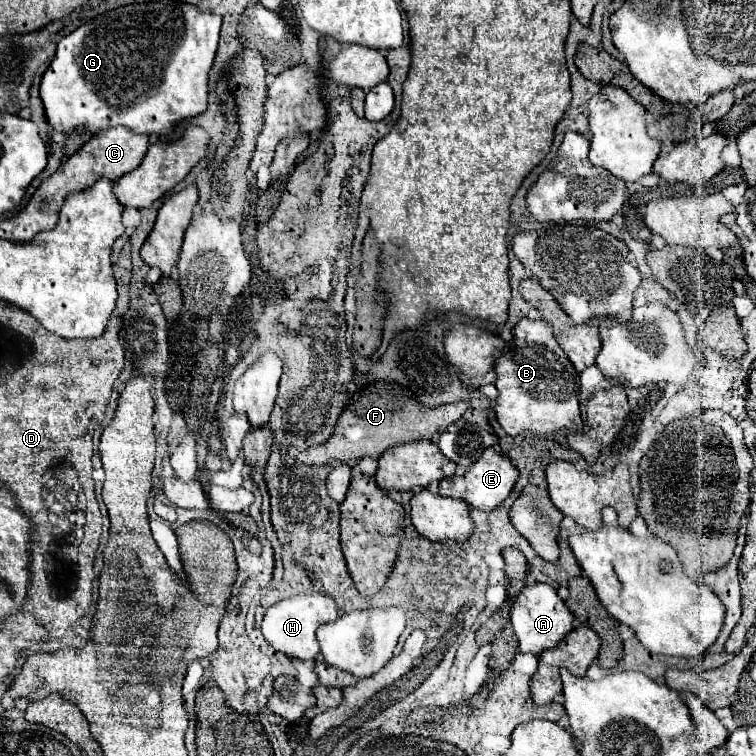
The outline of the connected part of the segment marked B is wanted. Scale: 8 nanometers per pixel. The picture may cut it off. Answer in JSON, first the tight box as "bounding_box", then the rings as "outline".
{"bounding_box":[495,318,583,436],"outline":[[[521,318],[517,322],[517,326],[513,328],[513,338],[507,344],[509,350],[503,350],[501,358],[495,362],[495,372],[497,372],[497,380],[495,386],[499,390],[499,396],[495,400],[495,416],[501,424],[501,428],[509,434],[509,436],[517,436],[525,430],[531,430],[533,434],[547,434],[547,432],[555,432],[561,428],[569,428],[569,430],[581,430],[583,428],[583,420],[581,420],[581,412],[579,412],[579,374],[573,368],[573,364],[567,360],[565,352],[559,348],[555,336],[553,336],[553,328],[549,328],[549,324],[545,324],[545,320],[529,320],[529,318]]]}

